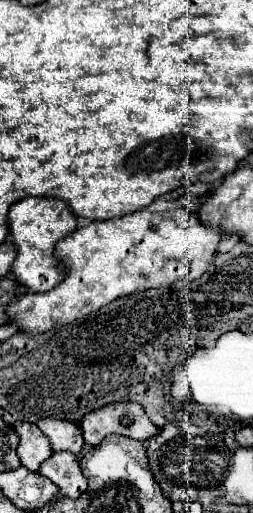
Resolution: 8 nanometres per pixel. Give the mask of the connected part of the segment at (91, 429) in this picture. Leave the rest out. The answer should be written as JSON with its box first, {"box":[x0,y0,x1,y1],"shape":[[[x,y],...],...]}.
{"box":[80,403,158,447],"shape":[[[110,403],[84,415],[80,423],[84,441],[92,447],[100,445],[106,435],[118,433],[130,439],[146,441],[158,433],[138,403]]]}

